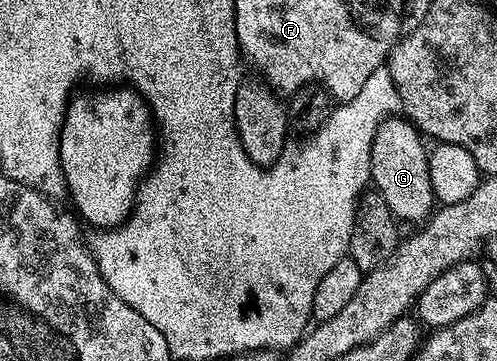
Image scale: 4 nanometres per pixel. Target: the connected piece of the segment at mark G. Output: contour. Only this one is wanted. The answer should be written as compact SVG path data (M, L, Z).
M390 116L375 132L375 140L371 144L369 177L372 189L381 194L383 200L387 200L387 208L391 208L393 217L402 223L424 223L435 209L429 171L429 150L424 141L426 139L421 131L408 118Z

